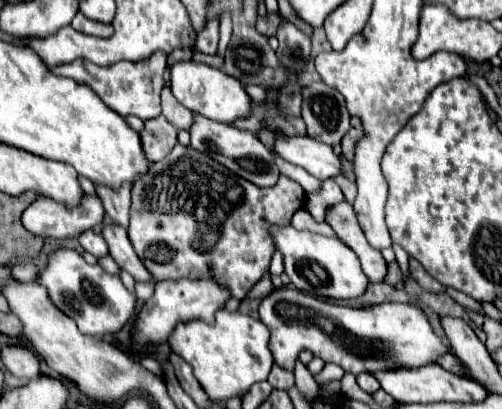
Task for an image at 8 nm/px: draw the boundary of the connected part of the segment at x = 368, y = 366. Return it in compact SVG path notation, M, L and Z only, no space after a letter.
M278 289L262 299L260 321L270 329L270 351L274 361L280 367L290 371L294 371L296 357L303 350L310 351L325 363L336 363L344 371L354 375L362 371L372 373L372 371L386 371L396 367L420 367L426 363L434 363L438 355L448 351L442 345L442 341L436 337L436 333L432 331L426 315L410 303L382 303L382 305L372 305L366 309L352 309L352 307L324 303L298 289Z

